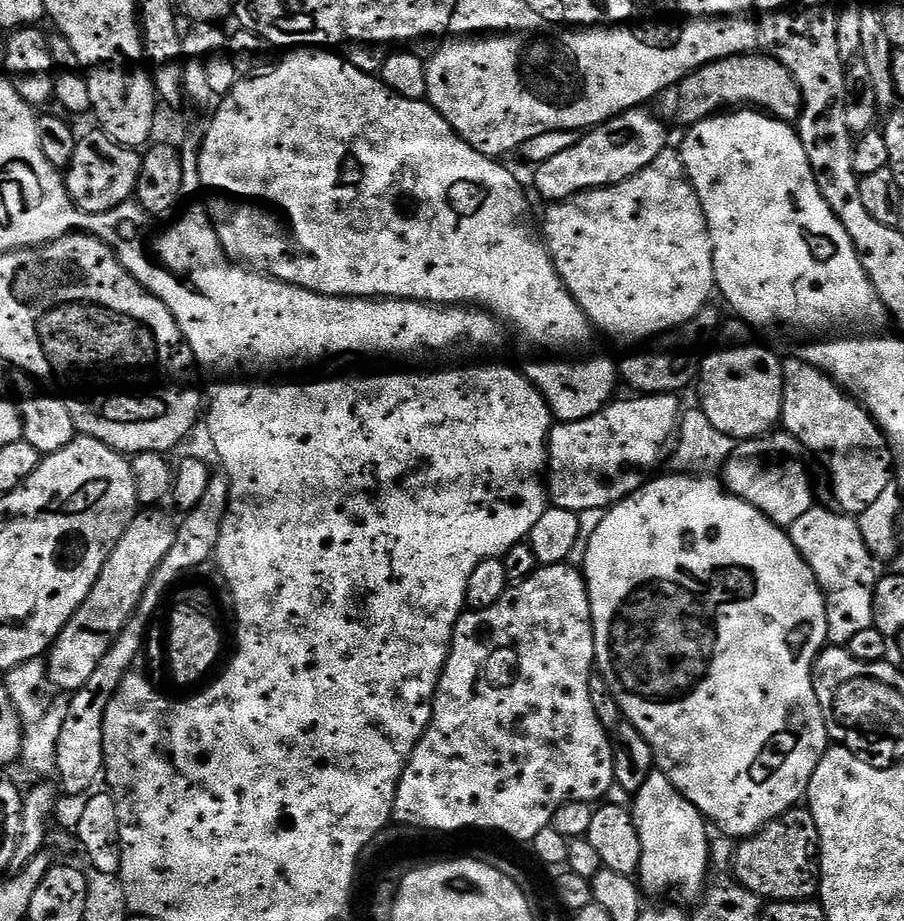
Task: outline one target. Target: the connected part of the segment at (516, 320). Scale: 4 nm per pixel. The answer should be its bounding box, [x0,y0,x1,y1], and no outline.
[200,50,618,424]

